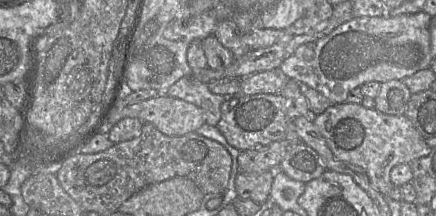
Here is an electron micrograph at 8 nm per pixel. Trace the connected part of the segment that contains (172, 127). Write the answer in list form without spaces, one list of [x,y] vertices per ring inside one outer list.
[[[161,96],[150,98],[123,109],[115,106],[110,112],[101,134],[123,118],[137,118],[142,123],[153,124],[167,136],[182,136],[197,130],[205,123],[203,110],[179,98]]]

